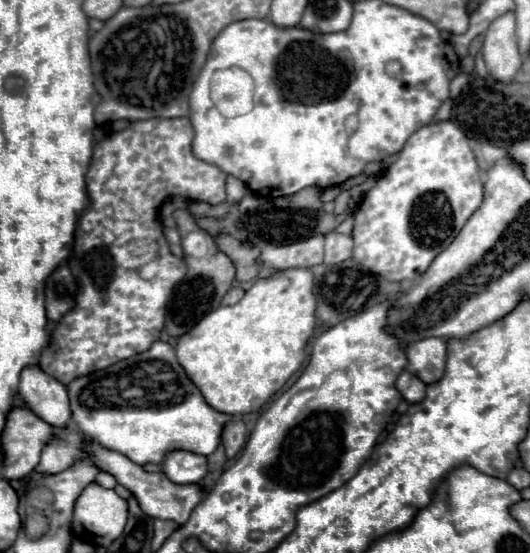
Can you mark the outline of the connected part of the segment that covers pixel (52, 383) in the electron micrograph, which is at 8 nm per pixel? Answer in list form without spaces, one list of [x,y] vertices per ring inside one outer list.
[[[26,366],[20,372],[18,396],[36,416],[40,416],[54,428],[66,426],[72,418],[64,384],[44,374],[40,366]]]

